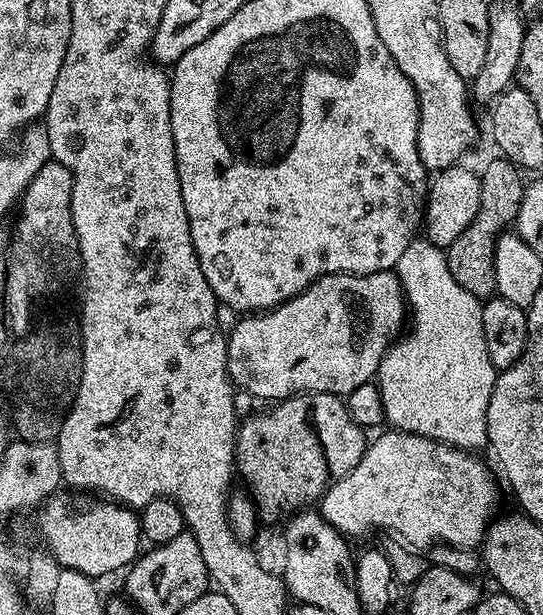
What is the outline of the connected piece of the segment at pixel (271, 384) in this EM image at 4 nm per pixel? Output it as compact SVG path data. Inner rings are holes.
M393 271L371 275L324 275L294 299L280 303L272 311L238 318L227 335L229 377L240 390L242 387L247 394L268 401L290 399L292 395L314 391L347 397L359 389L359 385L376 376L386 351L402 334L406 323L405 290L401 288L400 277Z

